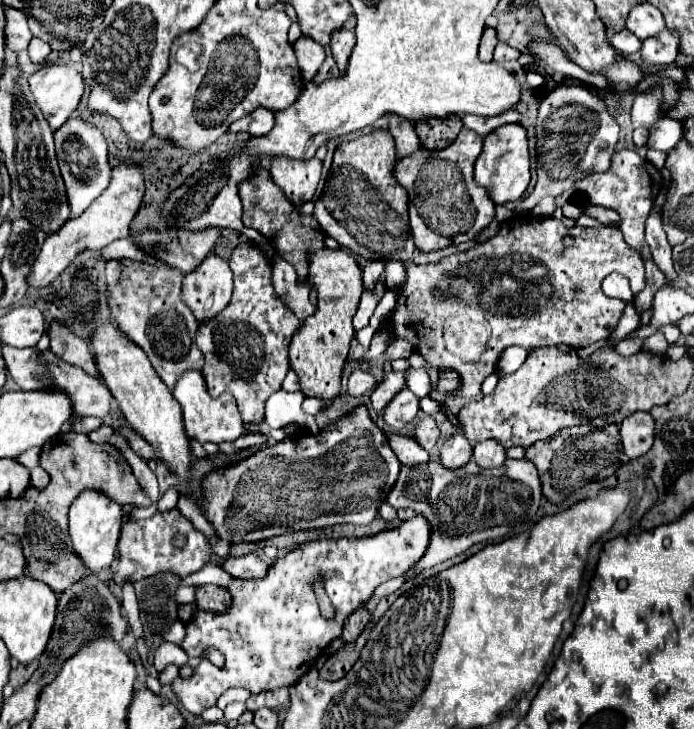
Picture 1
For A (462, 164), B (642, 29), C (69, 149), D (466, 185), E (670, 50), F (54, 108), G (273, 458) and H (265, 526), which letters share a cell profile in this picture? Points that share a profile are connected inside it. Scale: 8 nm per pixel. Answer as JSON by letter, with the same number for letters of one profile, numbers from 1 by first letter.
{"A":1,"B":2,"C":3,"D":1,"E":4,"F":5,"G":6,"H":6}

